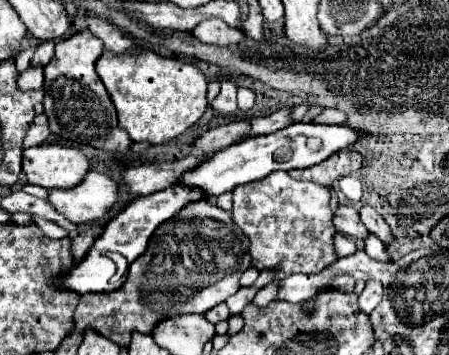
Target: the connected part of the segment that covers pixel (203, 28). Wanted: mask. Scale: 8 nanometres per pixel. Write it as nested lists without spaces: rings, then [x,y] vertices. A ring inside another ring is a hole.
[[[207,19],[201,25],[193,29],[193,35],[207,45],[219,45],[219,47],[231,47],[237,45],[241,39],[241,31],[235,27],[229,27],[225,21],[219,19]]]

